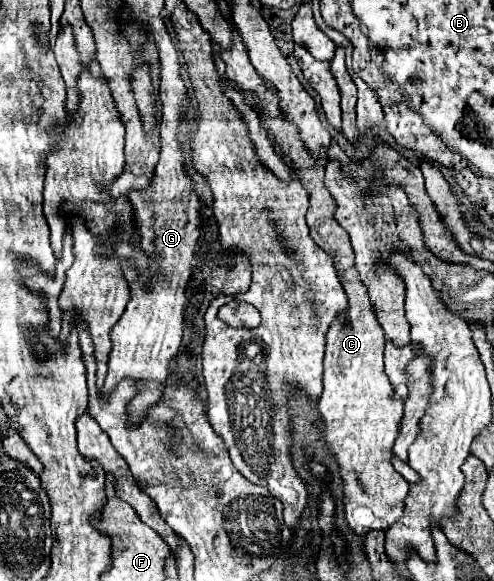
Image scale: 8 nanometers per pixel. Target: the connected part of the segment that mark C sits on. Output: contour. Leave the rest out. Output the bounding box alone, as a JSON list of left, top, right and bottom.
[213,24,409,536]

